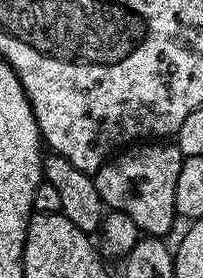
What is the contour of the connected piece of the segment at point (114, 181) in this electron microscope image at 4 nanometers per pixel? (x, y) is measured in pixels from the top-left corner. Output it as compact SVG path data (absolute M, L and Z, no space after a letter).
M160 140L121 149L96 171L96 191L98 196L102 196L109 211L130 216L130 220L134 220L134 224L145 235L168 236L172 225L178 222L174 192L178 185L178 172L182 172L184 160L185 157L177 146Z

